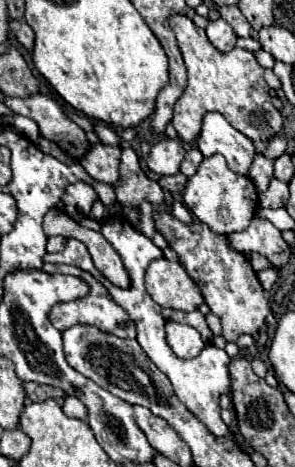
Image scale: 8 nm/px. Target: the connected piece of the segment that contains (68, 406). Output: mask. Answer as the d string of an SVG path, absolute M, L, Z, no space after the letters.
M67 397L65 405L63 405L63 411L65 411L67 417L75 417L75 419L83 419L83 421L87 419L87 409L77 397Z

